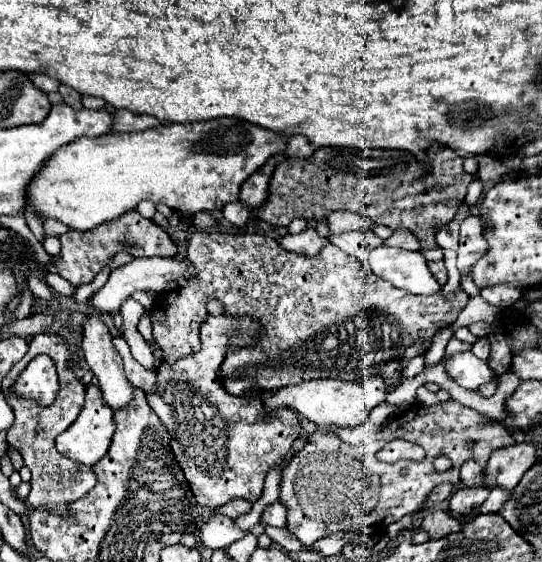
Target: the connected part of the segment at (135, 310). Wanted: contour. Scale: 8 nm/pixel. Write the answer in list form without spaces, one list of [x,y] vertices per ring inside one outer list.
[[[127,299],[127,301],[123,303],[123,317],[125,317],[125,323],[127,323],[127,325],[139,323],[143,311],[145,311],[143,305],[139,305],[139,303],[133,301],[133,299]]]

